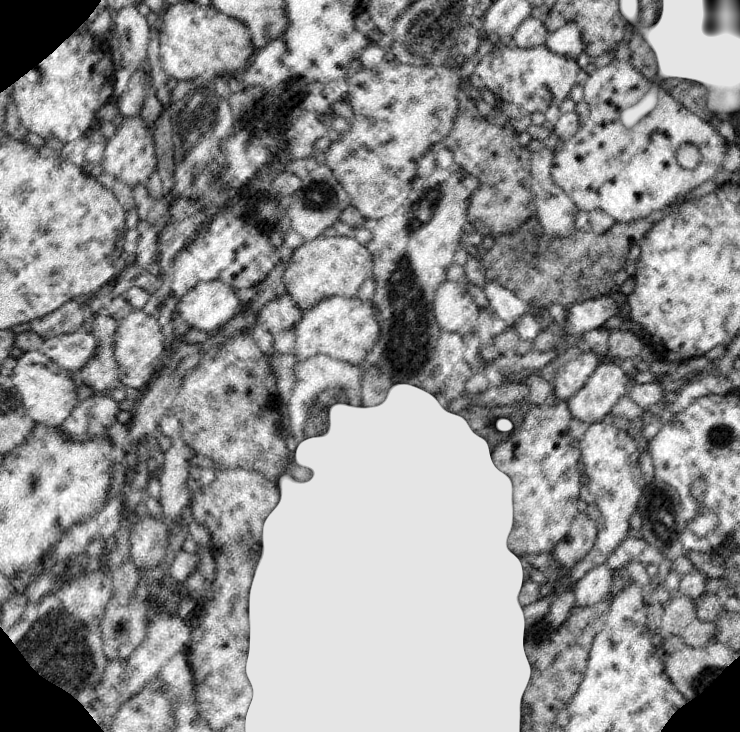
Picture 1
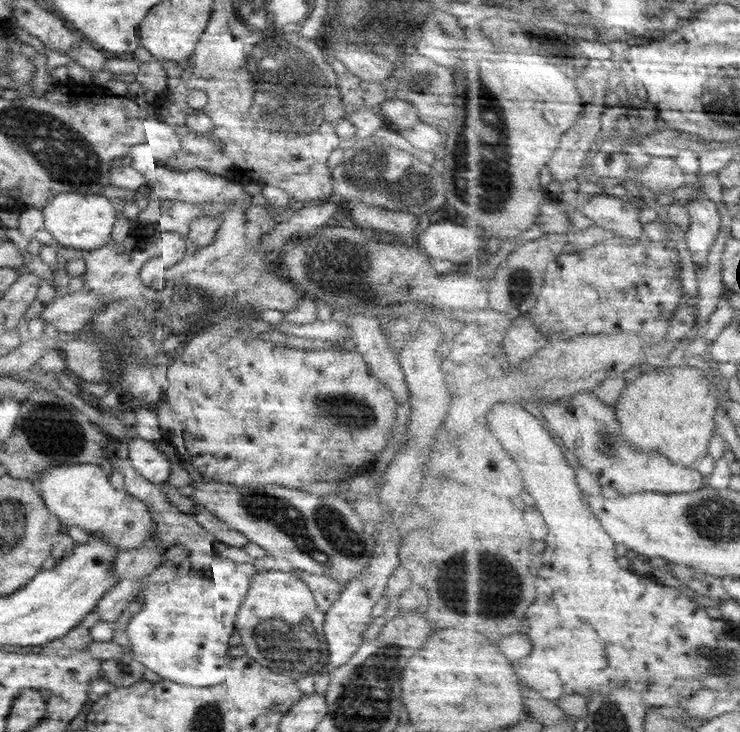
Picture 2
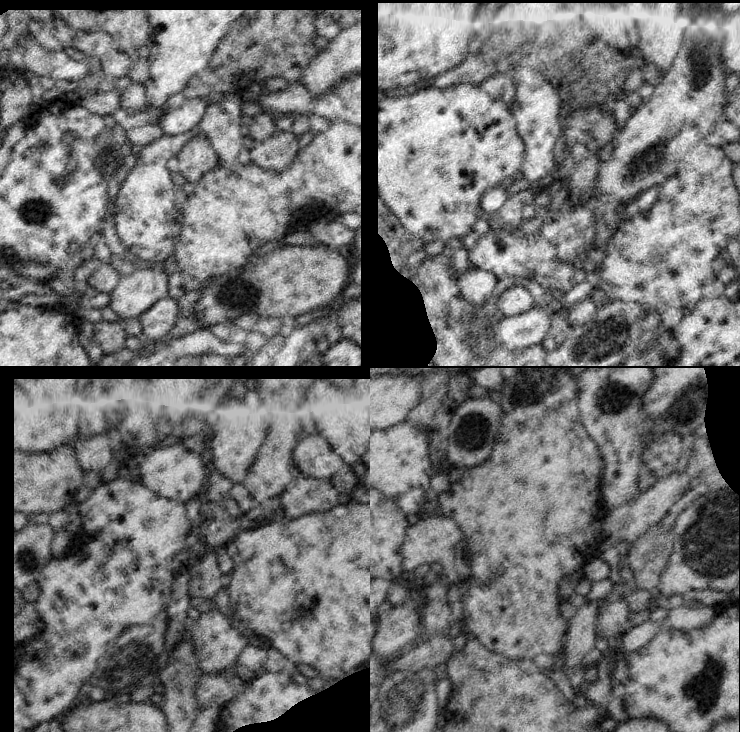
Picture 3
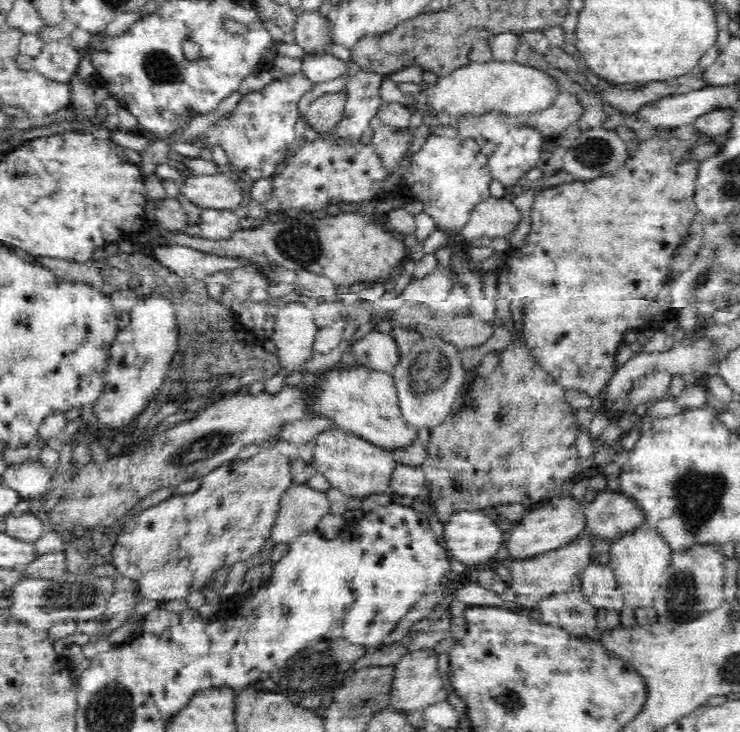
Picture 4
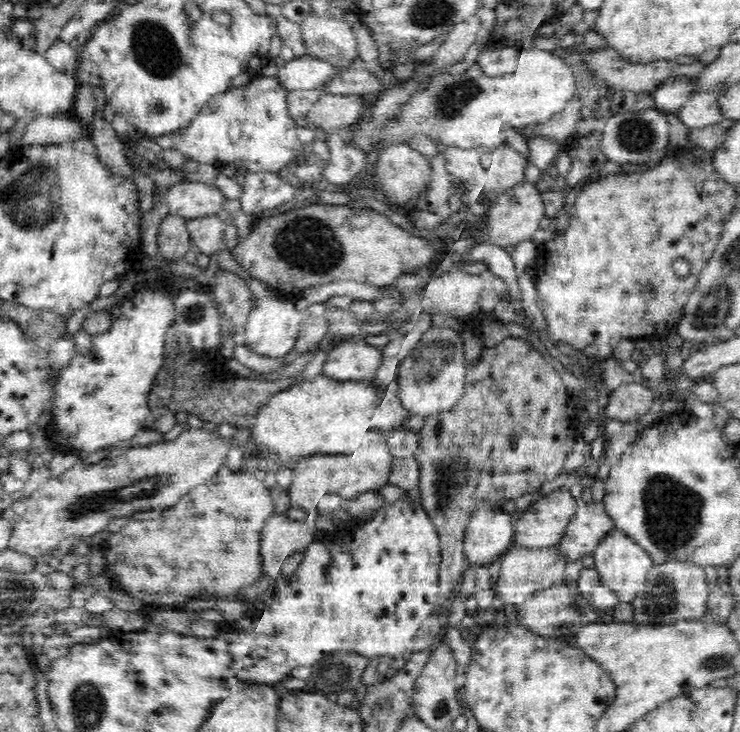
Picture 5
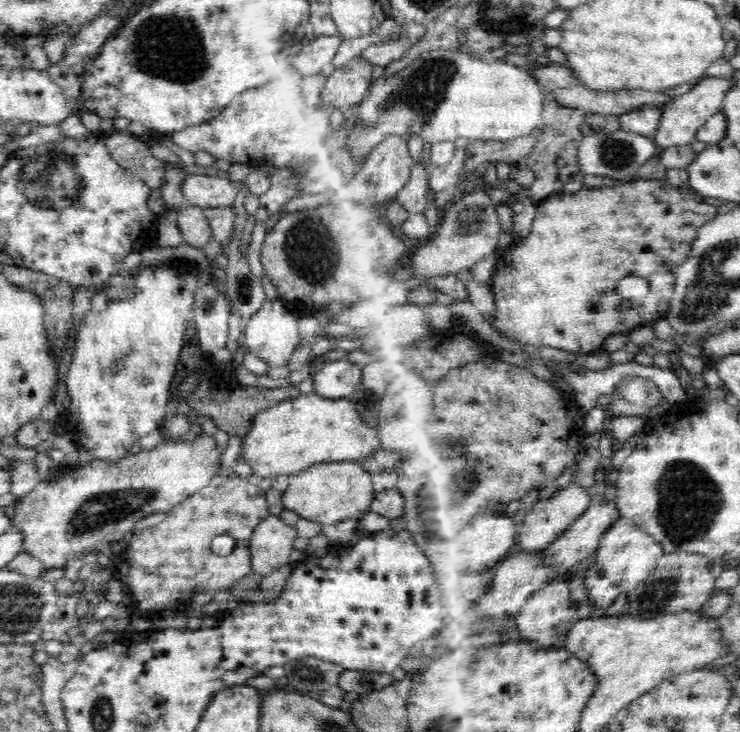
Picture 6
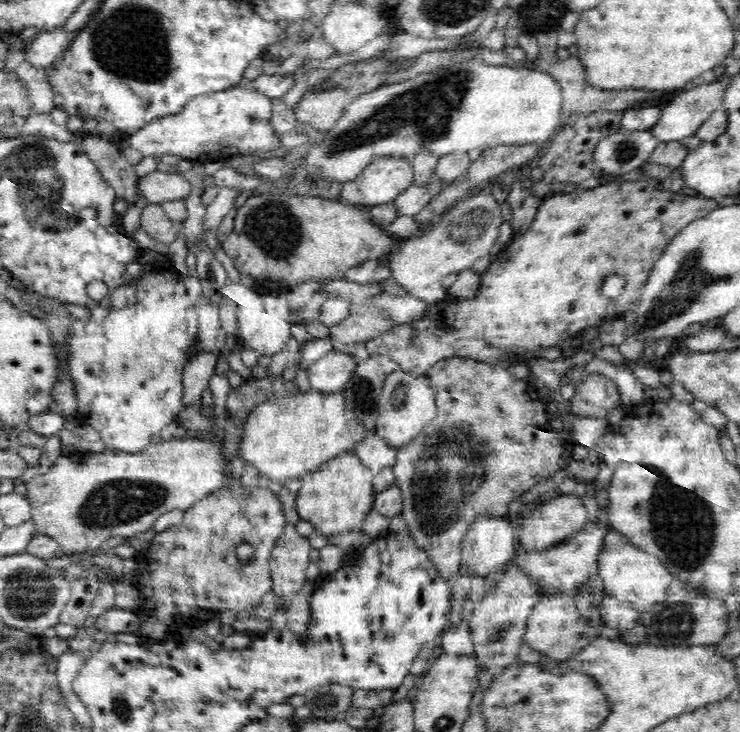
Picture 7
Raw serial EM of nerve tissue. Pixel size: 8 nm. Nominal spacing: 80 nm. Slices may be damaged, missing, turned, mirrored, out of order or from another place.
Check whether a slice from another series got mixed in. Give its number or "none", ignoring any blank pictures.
2

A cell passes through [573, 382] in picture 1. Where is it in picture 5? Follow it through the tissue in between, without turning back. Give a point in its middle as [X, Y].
[208, 234]

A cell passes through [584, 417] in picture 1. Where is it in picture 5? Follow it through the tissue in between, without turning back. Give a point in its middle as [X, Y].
[193, 200]

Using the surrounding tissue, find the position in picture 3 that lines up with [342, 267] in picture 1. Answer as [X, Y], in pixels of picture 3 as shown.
[24, 475]

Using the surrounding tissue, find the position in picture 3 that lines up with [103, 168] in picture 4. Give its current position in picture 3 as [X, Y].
[35, 337]

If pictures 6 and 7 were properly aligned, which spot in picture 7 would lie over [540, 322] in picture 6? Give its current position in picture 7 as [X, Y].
[520, 320]

